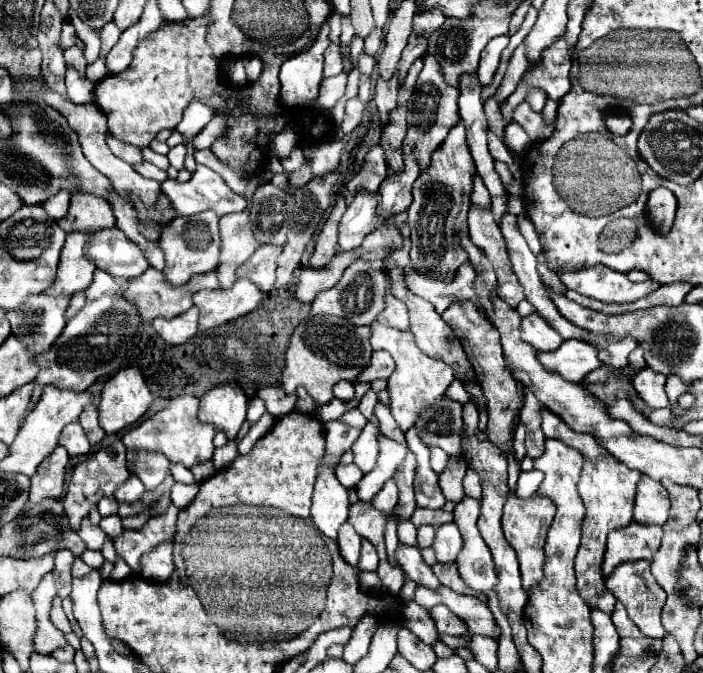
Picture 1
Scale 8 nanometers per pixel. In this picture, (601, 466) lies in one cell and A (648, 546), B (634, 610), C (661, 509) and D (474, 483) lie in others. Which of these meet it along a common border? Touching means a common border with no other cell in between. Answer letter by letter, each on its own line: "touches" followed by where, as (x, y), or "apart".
A: touches (606, 546)
B: touches (608, 590)
C: touches (635, 497)
D: apart

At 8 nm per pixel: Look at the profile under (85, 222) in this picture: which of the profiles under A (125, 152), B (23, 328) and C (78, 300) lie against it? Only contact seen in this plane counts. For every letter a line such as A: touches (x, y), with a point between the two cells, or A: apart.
A: apart
B: touches (79, 230)
C: apart

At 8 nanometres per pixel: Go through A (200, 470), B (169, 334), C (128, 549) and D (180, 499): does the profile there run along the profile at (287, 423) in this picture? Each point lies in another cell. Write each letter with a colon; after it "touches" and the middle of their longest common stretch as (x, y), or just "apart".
A: touches (207, 477)
B: apart
C: touches (176, 524)
D: touches (193, 499)

